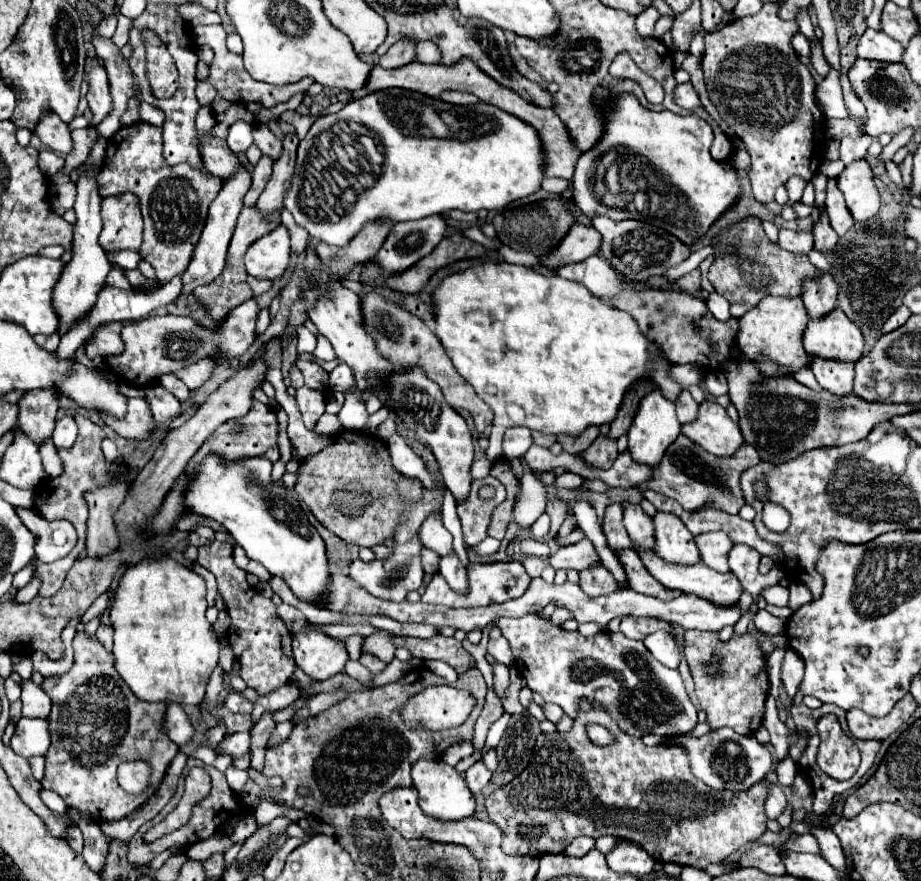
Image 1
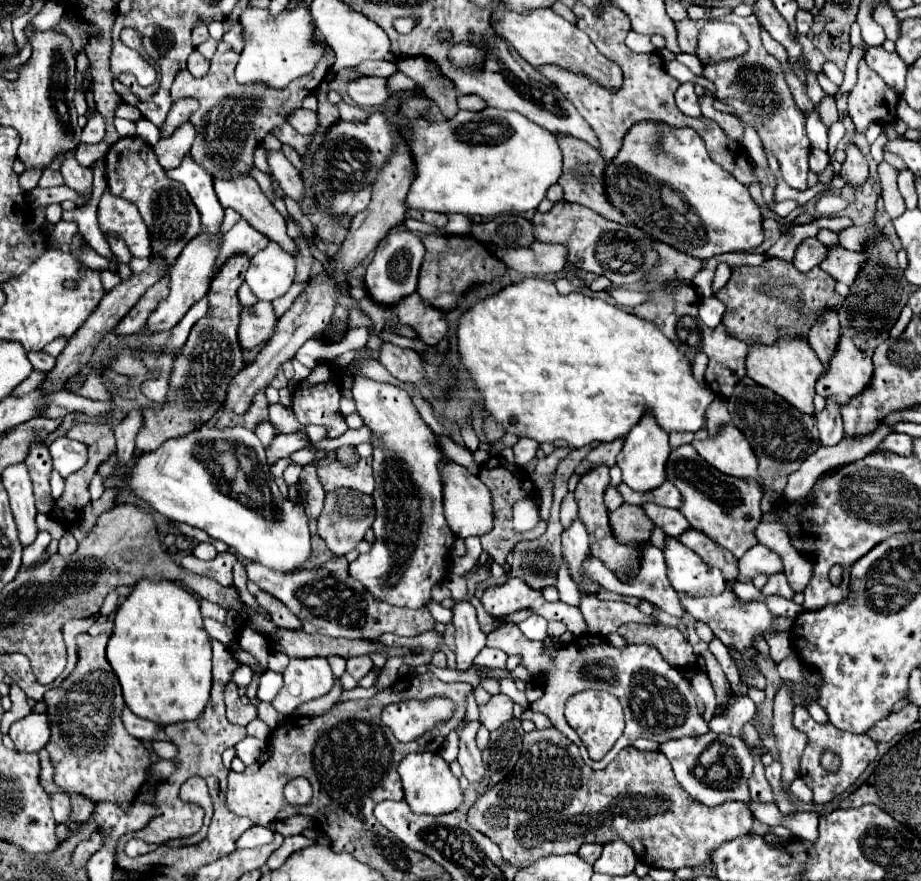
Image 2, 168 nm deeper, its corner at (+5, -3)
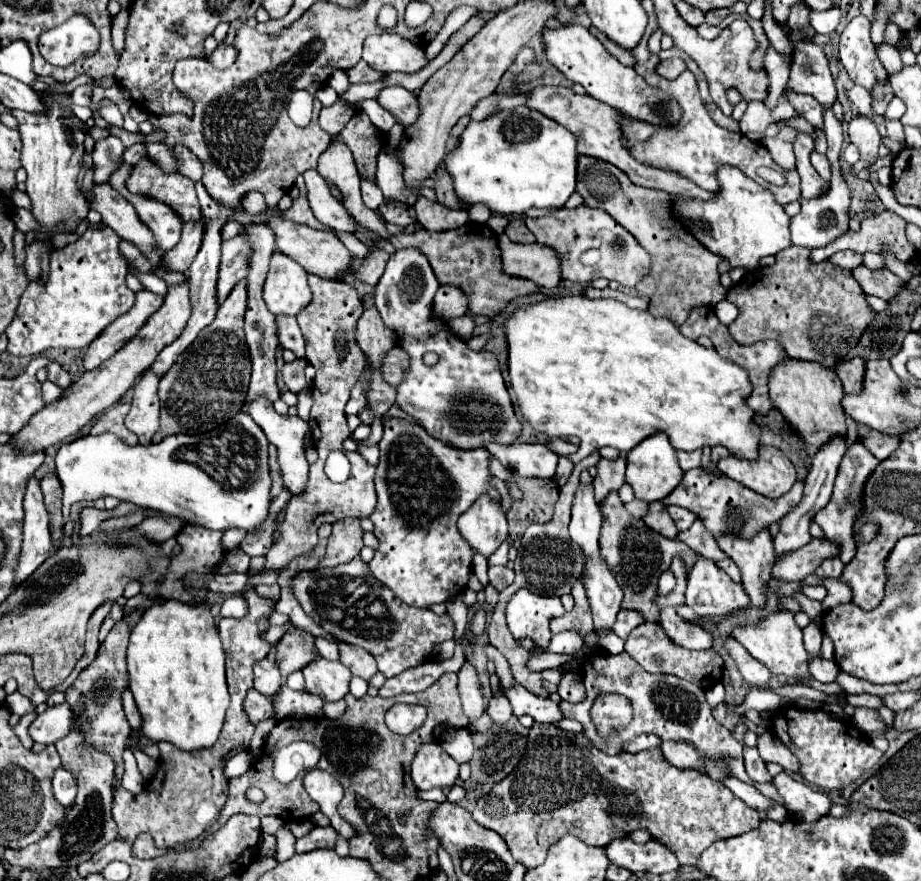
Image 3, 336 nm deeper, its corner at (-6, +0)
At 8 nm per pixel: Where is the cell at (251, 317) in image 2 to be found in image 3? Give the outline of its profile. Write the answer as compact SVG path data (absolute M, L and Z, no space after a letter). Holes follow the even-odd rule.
M277 315L275 323L277 323L279 345L283 349L291 349L297 357L305 357L305 337L301 335L297 319L289 315Z

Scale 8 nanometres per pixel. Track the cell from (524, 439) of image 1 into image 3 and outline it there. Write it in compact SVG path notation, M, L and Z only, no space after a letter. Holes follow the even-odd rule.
M490 442L486 449L507 469L517 469L521 477L551 479L557 469L557 455L541 443L515 443L499 445Z

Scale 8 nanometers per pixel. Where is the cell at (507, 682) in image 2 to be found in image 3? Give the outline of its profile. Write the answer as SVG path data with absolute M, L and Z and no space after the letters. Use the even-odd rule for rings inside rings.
M493 645L487 647L487 657L493 661L493 665L495 665L495 673L497 673L499 681L501 681L501 685L503 685L503 687L515 685L515 679L513 679L513 673L511 673L511 669L509 669L507 659L505 659Z

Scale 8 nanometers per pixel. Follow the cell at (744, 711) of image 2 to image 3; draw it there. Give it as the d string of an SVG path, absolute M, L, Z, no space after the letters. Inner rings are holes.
M743 747L743 759L745 759L745 769L747 775L755 781L755 783L771 783L771 775L767 771L767 763L761 759L757 747Z

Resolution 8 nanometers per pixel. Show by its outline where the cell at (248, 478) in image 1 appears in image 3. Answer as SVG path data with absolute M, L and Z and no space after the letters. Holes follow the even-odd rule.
M237 413L225 425L201 433L201 435L169 435L161 443L129 447L111 433L97 437L79 437L71 443L61 445L57 451L57 477L63 485L63 515L67 519L69 507L81 501L93 501L105 495L121 501L131 501L139 507L155 509L165 515L179 517L187 523L195 523L215 531L243 529L247 533L259 533L261 525L269 517L271 509L271 473L269 473L269 439L263 429L243 413Z

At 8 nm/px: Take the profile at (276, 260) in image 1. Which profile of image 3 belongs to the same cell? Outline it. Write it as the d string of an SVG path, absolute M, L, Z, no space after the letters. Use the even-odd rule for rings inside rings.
M275 251L263 295L273 315L297 315L311 301L307 271L297 261L291 261L291 257Z

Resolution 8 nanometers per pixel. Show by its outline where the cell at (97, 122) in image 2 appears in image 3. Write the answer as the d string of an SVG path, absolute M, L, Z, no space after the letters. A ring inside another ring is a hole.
M107 135L103 139L99 139L95 143L93 149L93 165L95 165L95 181L109 181L109 175L119 169L119 165L123 163L123 143L113 137Z

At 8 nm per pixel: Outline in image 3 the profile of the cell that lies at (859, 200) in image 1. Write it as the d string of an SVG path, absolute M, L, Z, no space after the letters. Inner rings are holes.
M855 117L849 121L849 139L853 145L857 145L859 153L861 153L861 161L869 161L873 163L877 159L877 149L881 143L881 135L875 127L875 123L871 123L865 117Z

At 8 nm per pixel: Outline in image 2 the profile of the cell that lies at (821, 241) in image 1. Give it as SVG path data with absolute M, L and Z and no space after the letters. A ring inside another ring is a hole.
M836 246L836 248L828 250L828 260L824 260L824 264L820 264L820 268L824 272L828 272L834 280L850 286L850 284L854 284L856 274L860 274L864 264L866 264L864 254L848 252L846 248Z

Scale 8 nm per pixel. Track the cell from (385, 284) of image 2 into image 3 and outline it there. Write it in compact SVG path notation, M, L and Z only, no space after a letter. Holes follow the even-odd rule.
M417 247L397 249L389 257L385 273L375 287L375 307L379 309L383 323L397 333L401 347L411 357L407 375L405 375L403 383L397 387L397 405L403 411L407 411L415 421L419 421L419 425L427 427L433 437L439 437L441 441L447 441L449 445L467 447L467 449L483 447L487 441L509 445L519 437L521 423L515 417L509 393L505 389L505 381L499 371L497 357L493 353L485 353L485 351L471 351L465 341L461 341L457 335L451 333L447 323L433 317L431 301L433 301L433 295L437 289L439 289L439 283L433 275L433 269L427 263L427 257ZM429 351L435 351L439 355L439 361L431 367L423 363L423 355ZM443 427L455 427L455 429L467 429L467 431L441 431Z

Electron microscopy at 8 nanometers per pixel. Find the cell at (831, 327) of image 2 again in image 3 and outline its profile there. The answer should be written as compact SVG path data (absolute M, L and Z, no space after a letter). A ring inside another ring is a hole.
M861 357L841 359L841 361L835 365L835 373L837 373L839 379L843 381L845 393L857 393L857 391L861 389L863 369L865 369L865 361L863 361Z

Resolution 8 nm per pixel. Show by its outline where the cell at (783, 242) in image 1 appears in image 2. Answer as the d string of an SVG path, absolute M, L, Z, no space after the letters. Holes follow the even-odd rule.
M808 238L802 242L802 246L796 250L796 256L794 256L794 266L800 270L800 272L808 272L810 268L814 266L820 266L824 260L826 260L826 246L822 242L818 242L816 238Z

